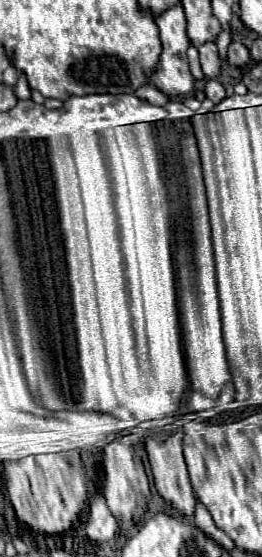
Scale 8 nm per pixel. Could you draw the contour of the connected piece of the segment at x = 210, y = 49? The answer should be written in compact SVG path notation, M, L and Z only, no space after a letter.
M206 42L200 46L200 64L202 64L202 72L206 74L206 78L216 78L220 74L222 60L220 60L216 42Z

